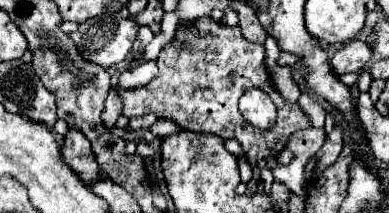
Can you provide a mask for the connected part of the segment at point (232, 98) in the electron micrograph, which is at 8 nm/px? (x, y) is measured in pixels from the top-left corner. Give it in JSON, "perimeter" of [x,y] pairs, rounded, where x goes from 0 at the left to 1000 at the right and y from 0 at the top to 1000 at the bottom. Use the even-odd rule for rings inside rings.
{"perimeter":[[[542,75],[506,85],[491,122],[460,122],[440,207],[409,254],[409,347],[378,404],[316,423],[316,545],[398,535],[404,554],[445,563],[465,610],[548,620],[568,648],[604,648],[620,667],[640,770],[656,789],[666,751],[717,723],[758,610],[799,601],[794,545],[758,479],[733,469],[702,404],[697,338],[681,310],[681,216],[625,188],[614,122],[558,113]],[[671,413],[697,451],[717,516],[717,592],[702,610],[645,601],[609,507],[625,423]],[[702,685],[702,695],[697,695]]]}

